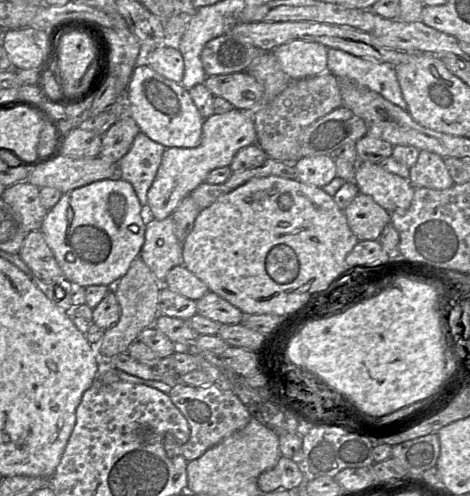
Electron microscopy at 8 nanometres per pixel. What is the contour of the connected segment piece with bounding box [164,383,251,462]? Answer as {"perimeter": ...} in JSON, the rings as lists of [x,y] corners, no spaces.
{"perimeter":[[[180,383],[172,387],[168,395],[190,427],[190,437],[185,444],[179,444],[173,434],[166,434],[164,449],[169,458],[183,456],[187,462],[195,460],[208,449],[243,429],[251,420],[250,412],[234,392],[222,390],[215,384],[194,387]]]}

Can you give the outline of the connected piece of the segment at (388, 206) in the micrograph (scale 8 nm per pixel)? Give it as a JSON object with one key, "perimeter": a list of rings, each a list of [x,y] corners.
{"perimeter":[[[356,162],[354,183],[359,192],[371,196],[388,212],[406,211],[414,196],[414,187],[408,179],[388,172],[378,163]]]}

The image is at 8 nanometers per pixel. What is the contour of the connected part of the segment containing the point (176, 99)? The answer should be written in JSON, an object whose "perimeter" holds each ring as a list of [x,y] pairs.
{"perimeter":[[[136,64],[127,87],[127,113],[135,120],[140,131],[166,148],[195,148],[201,143],[204,118],[193,103],[188,90],[180,83],[165,78],[146,64]]]}

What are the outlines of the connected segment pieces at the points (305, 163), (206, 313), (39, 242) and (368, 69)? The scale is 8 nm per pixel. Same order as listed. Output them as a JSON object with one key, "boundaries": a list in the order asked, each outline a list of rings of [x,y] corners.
{"boundaries":[[[[330,155],[301,157],[294,164],[296,180],[323,187],[336,177],[334,158]]],[[[208,291],[196,301],[197,313],[222,325],[239,324],[244,319],[244,314],[228,301]]],[[[40,230],[31,231],[26,235],[19,255],[34,276],[44,280],[65,279]]],[[[328,48],[327,71],[338,79],[347,79],[372,90],[408,111],[395,67],[389,63],[357,57],[336,48]]]]}

